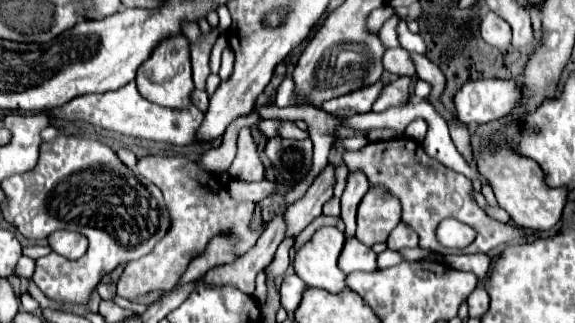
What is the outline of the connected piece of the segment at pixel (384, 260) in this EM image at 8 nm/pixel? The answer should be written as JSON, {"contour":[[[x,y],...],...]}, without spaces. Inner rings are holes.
{"contour":[[[386,249],[384,253],[378,255],[378,267],[392,267],[392,265],[398,265],[402,263],[402,257],[398,251],[390,251]]]}

